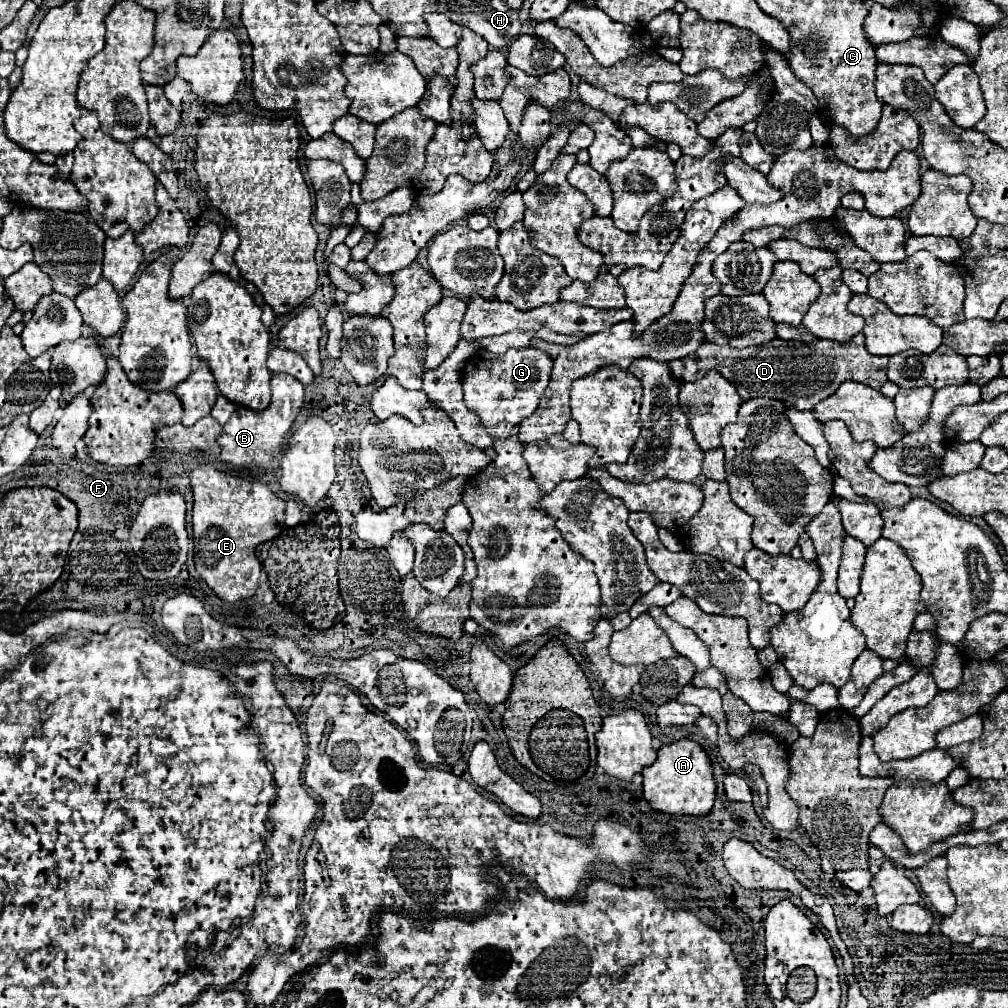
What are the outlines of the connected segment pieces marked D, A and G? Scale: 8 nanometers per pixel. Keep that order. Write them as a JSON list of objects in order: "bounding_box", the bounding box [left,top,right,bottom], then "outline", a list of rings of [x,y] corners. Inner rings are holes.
[{"bounding_box":[722,333,888,409],"outline":[[[858,333],[848,343],[828,339],[816,339],[814,343],[776,339],[770,347],[764,345],[754,347],[754,351],[738,351],[732,365],[722,363],[722,373],[730,379],[744,401],[754,397],[772,397],[784,401],[788,407],[814,409],[814,405],[836,393],[844,381],[858,381],[872,389],[880,389],[886,381],[886,365],[888,357],[872,357],[866,351],[862,333]]]},{"bounding_box":[642,739,716,817],"outline":[[[680,739],[676,743],[664,745],[658,751],[658,759],[642,771],[644,777],[644,797],[654,811],[668,815],[692,815],[704,817],[712,811],[716,785],[712,779],[712,765],[704,749],[690,739]]]},{"bounding_box":[464,347,552,439],"outline":[[[536,347],[508,349],[502,357],[492,359],[472,357],[464,367],[464,401],[480,417],[480,423],[492,439],[506,439],[522,419],[536,411],[550,381],[550,371],[552,359]],[[492,427],[496,433],[492,433]]]}]

